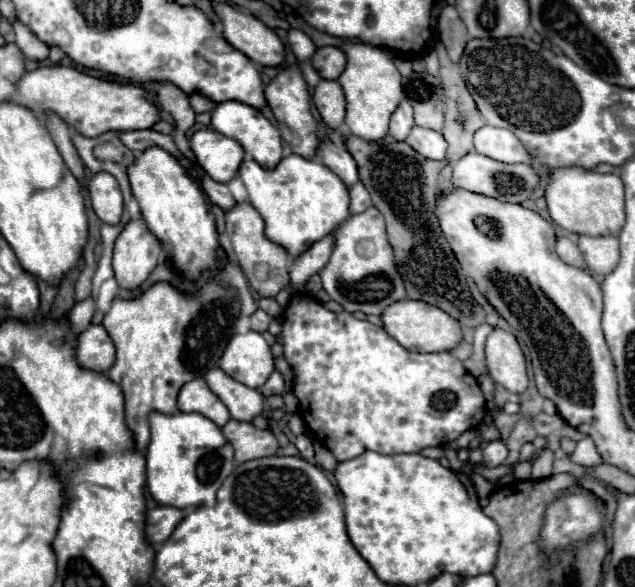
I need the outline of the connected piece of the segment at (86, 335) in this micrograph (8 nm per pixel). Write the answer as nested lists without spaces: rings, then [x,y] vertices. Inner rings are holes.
[[[90,325],[78,335],[78,363],[86,369],[106,373],[116,361],[116,349],[102,325]]]

